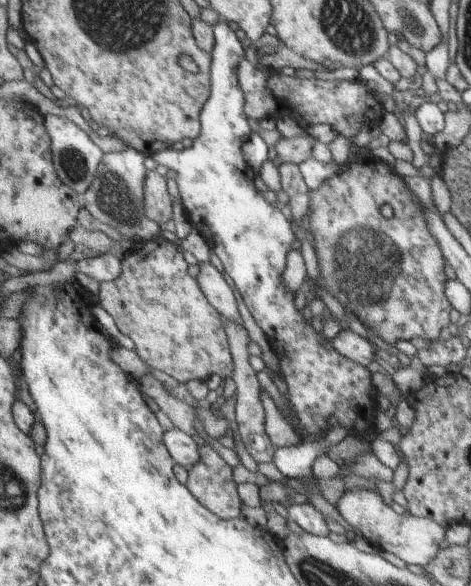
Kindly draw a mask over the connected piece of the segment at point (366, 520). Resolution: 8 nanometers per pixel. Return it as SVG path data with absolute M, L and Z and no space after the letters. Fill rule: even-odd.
M363 489L344 490L335 503L340 517L351 525L356 534L366 539L378 550L388 551L404 561L405 565L424 567L434 559L438 551L438 543L445 537L444 527L428 518L417 518L405 511L396 515L386 505L378 493Z

